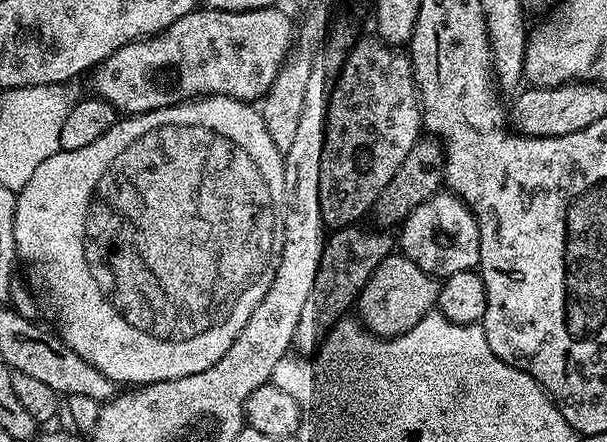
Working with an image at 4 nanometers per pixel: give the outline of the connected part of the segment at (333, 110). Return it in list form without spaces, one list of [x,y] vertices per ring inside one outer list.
[[[379,39],[353,43],[352,51],[344,61],[344,69],[334,81],[328,102],[326,142],[320,163],[320,213],[329,229],[355,225],[371,213],[382,190],[394,178],[394,170],[406,162],[406,154],[422,136],[420,97],[412,80],[412,62],[403,51]]]

